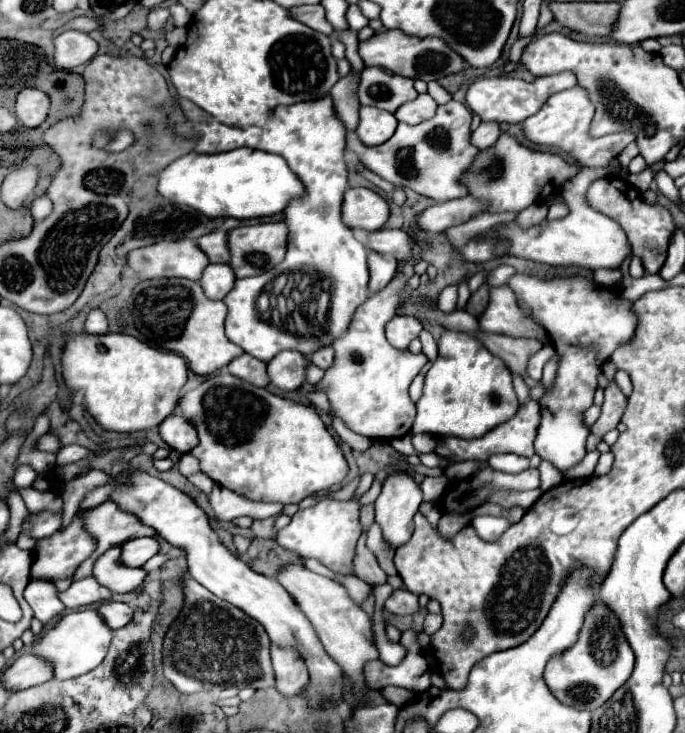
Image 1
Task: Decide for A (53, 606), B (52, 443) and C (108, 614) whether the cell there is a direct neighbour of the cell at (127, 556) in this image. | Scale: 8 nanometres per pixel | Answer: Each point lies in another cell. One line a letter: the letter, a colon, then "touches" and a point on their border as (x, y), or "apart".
A: apart
B: apart
C: apart

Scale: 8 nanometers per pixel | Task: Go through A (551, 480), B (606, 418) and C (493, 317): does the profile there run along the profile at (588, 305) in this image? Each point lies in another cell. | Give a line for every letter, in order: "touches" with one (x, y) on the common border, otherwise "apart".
A: touches (553, 464)
B: touches (604, 363)
C: touches (525, 310)

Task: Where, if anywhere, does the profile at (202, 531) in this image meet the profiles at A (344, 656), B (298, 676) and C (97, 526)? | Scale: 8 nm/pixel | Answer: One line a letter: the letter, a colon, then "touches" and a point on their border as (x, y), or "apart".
A: touches (310, 624)
B: touches (300, 656)
C: touches (135, 515)

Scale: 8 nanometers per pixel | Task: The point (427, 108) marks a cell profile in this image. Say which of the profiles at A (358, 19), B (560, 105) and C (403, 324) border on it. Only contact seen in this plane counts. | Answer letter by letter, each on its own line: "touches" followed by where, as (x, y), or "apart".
A: apart
B: apart
C: apart

